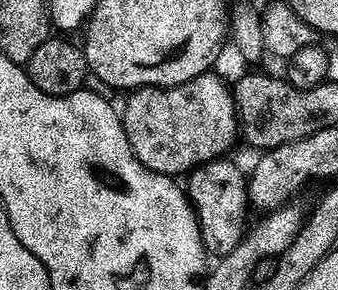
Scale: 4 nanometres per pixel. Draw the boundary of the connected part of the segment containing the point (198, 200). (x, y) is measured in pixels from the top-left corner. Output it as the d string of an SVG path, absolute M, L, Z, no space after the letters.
M230 158L209 160L189 173L184 187L189 195L194 213L198 215L198 225L202 234L202 244L207 253L221 258L239 251L247 235L246 208L248 209L248 176L241 172Z

